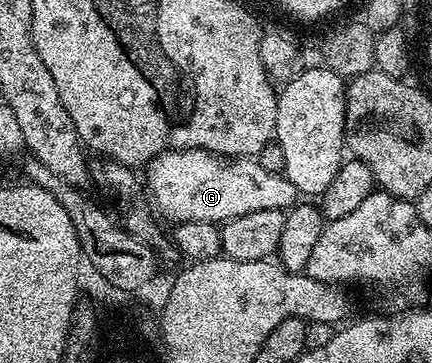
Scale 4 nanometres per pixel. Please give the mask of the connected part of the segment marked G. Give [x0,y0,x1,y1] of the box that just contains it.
[143,150,299,224]

